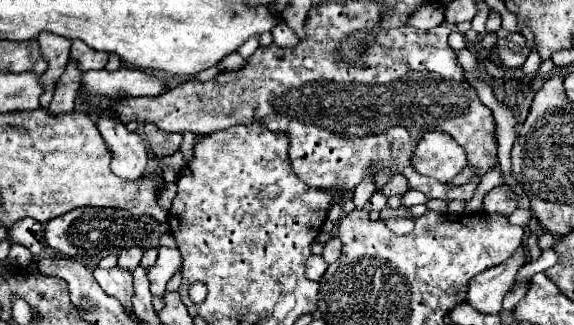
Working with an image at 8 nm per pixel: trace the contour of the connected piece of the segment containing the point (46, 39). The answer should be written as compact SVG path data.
M41 32L37 36L39 46L41 46L41 54L45 56L49 68L42 75L42 82L45 85L45 92L40 97L40 105L43 109L48 109L54 95L55 82L57 78L63 74L67 60L69 60L69 48L71 48L71 40L69 38L61 38L49 32Z

